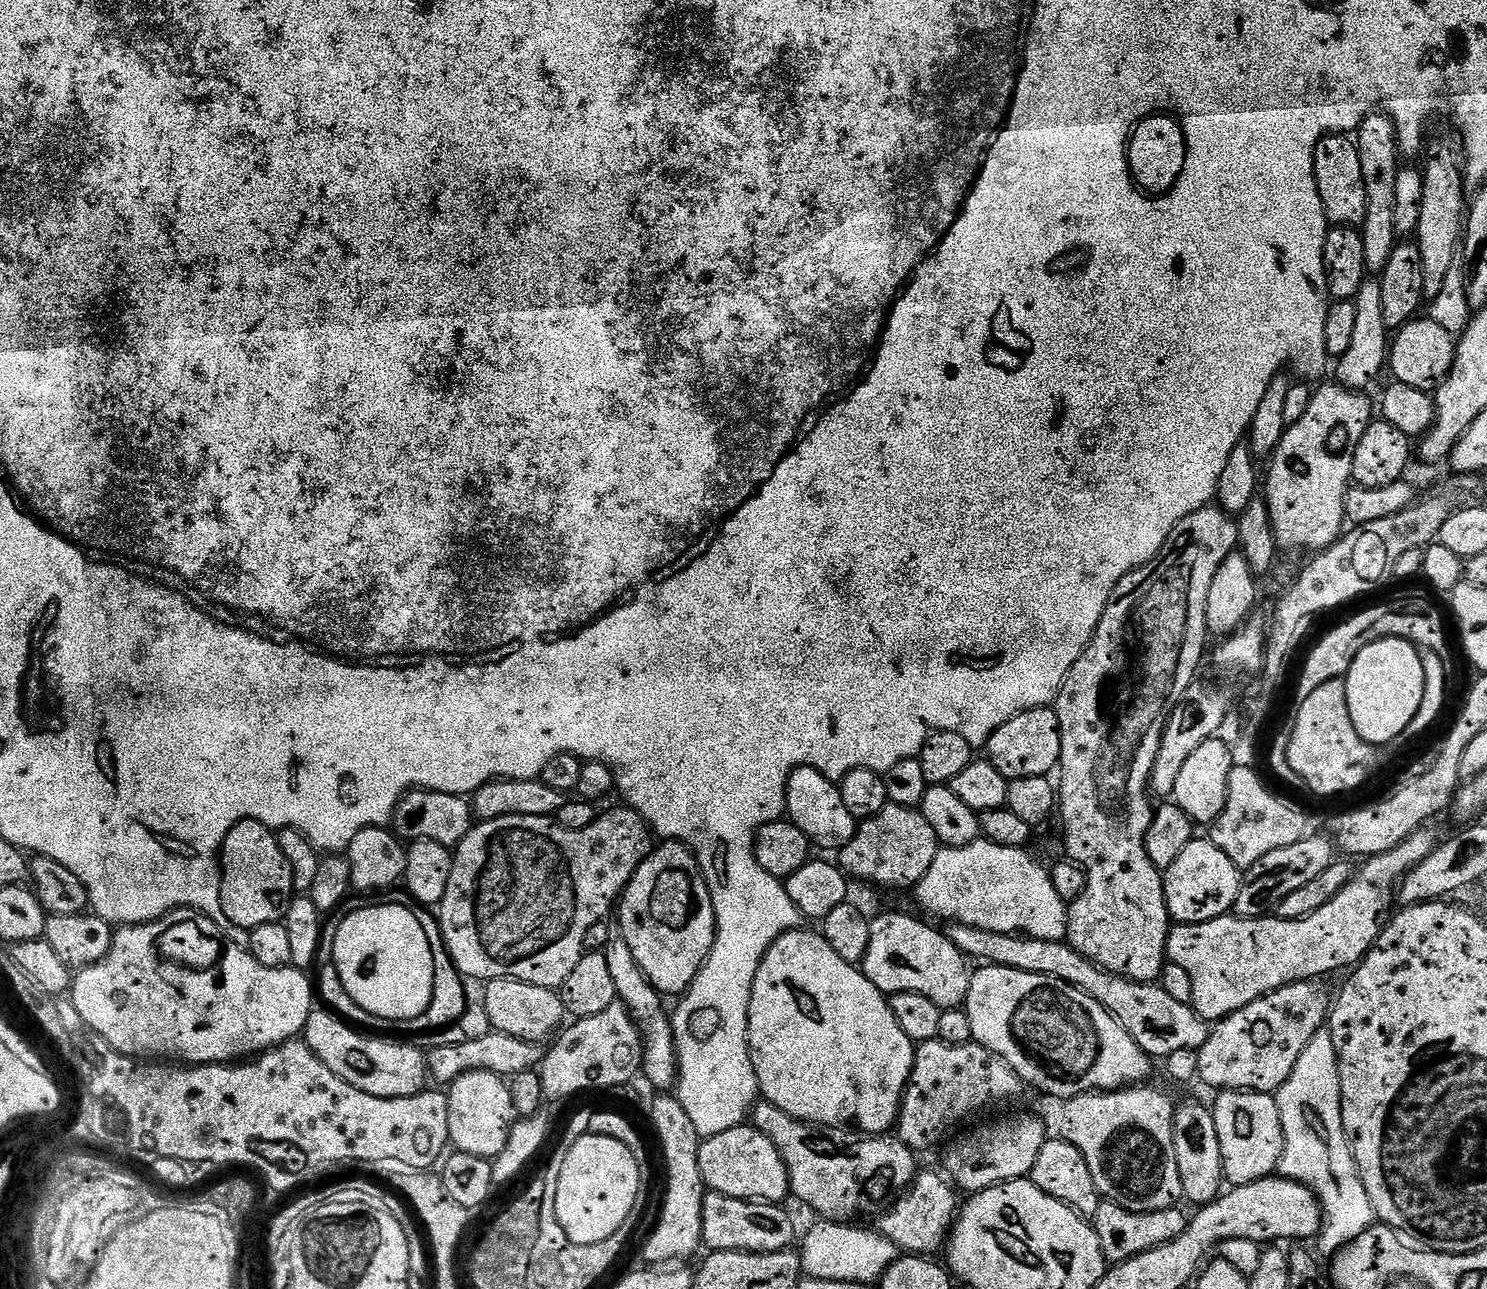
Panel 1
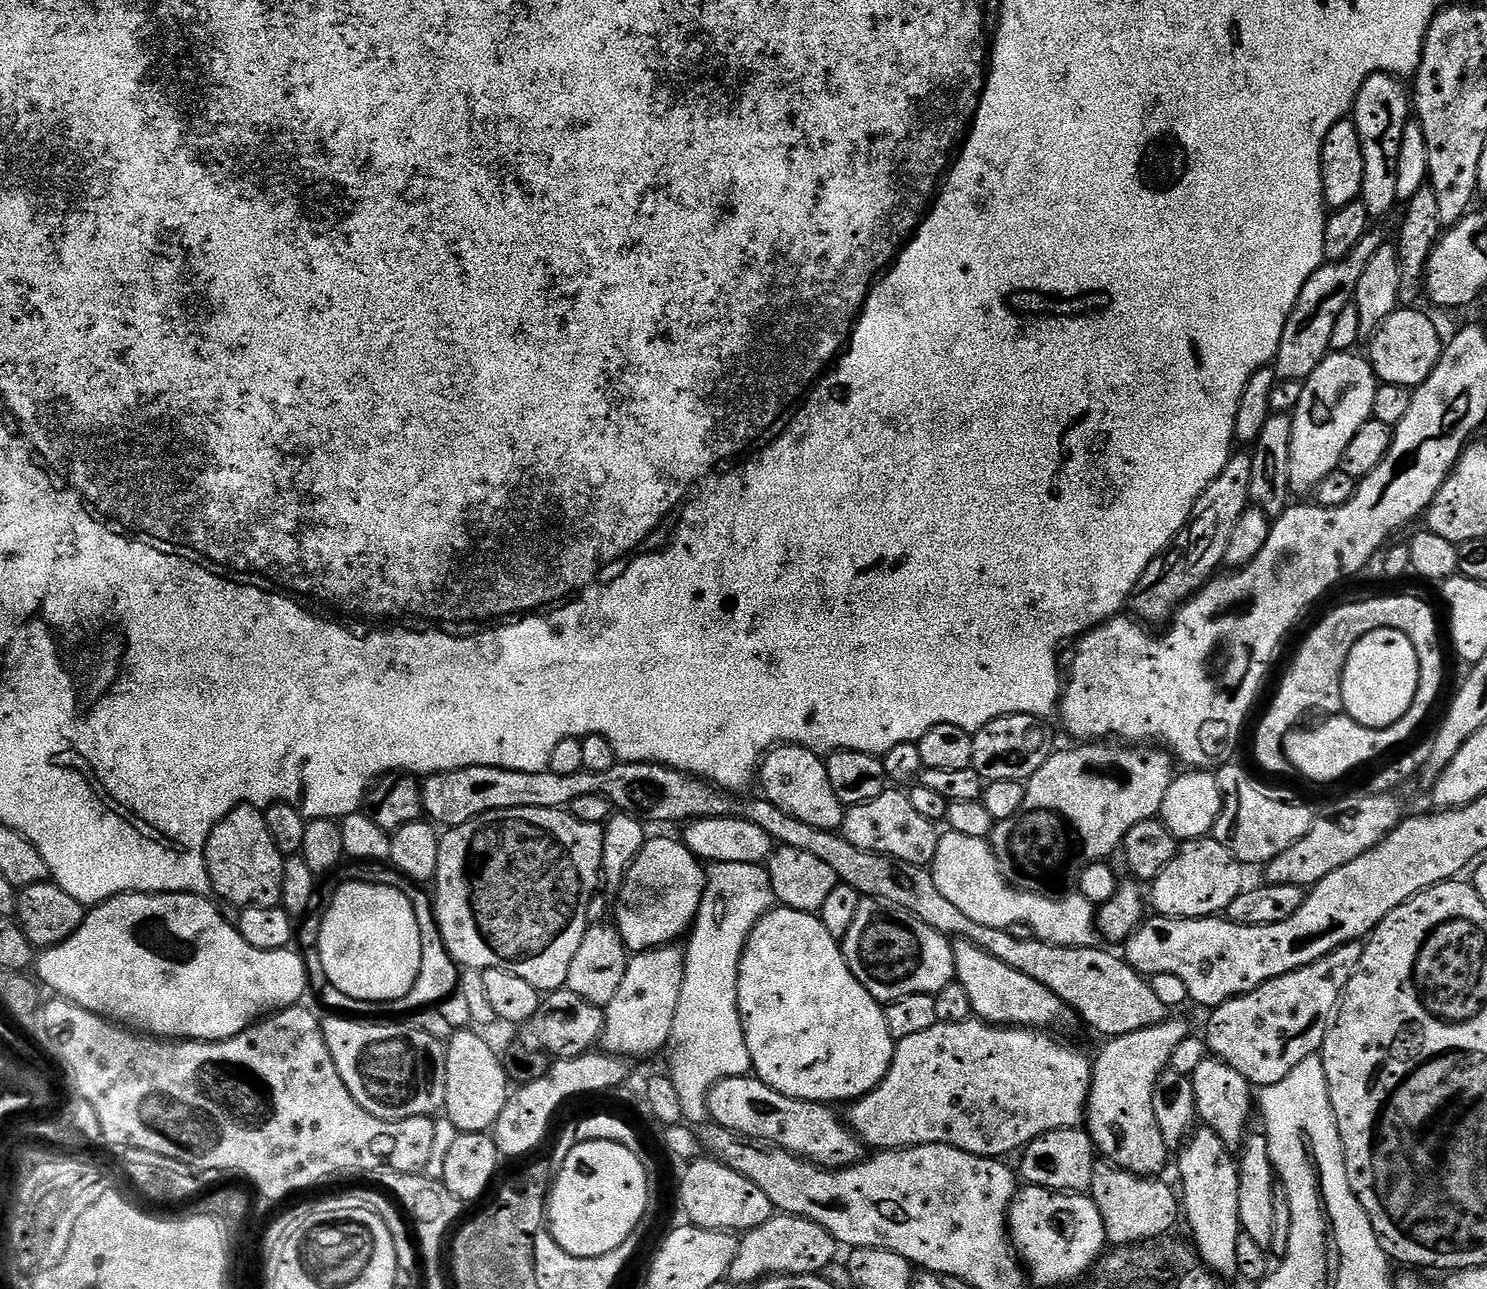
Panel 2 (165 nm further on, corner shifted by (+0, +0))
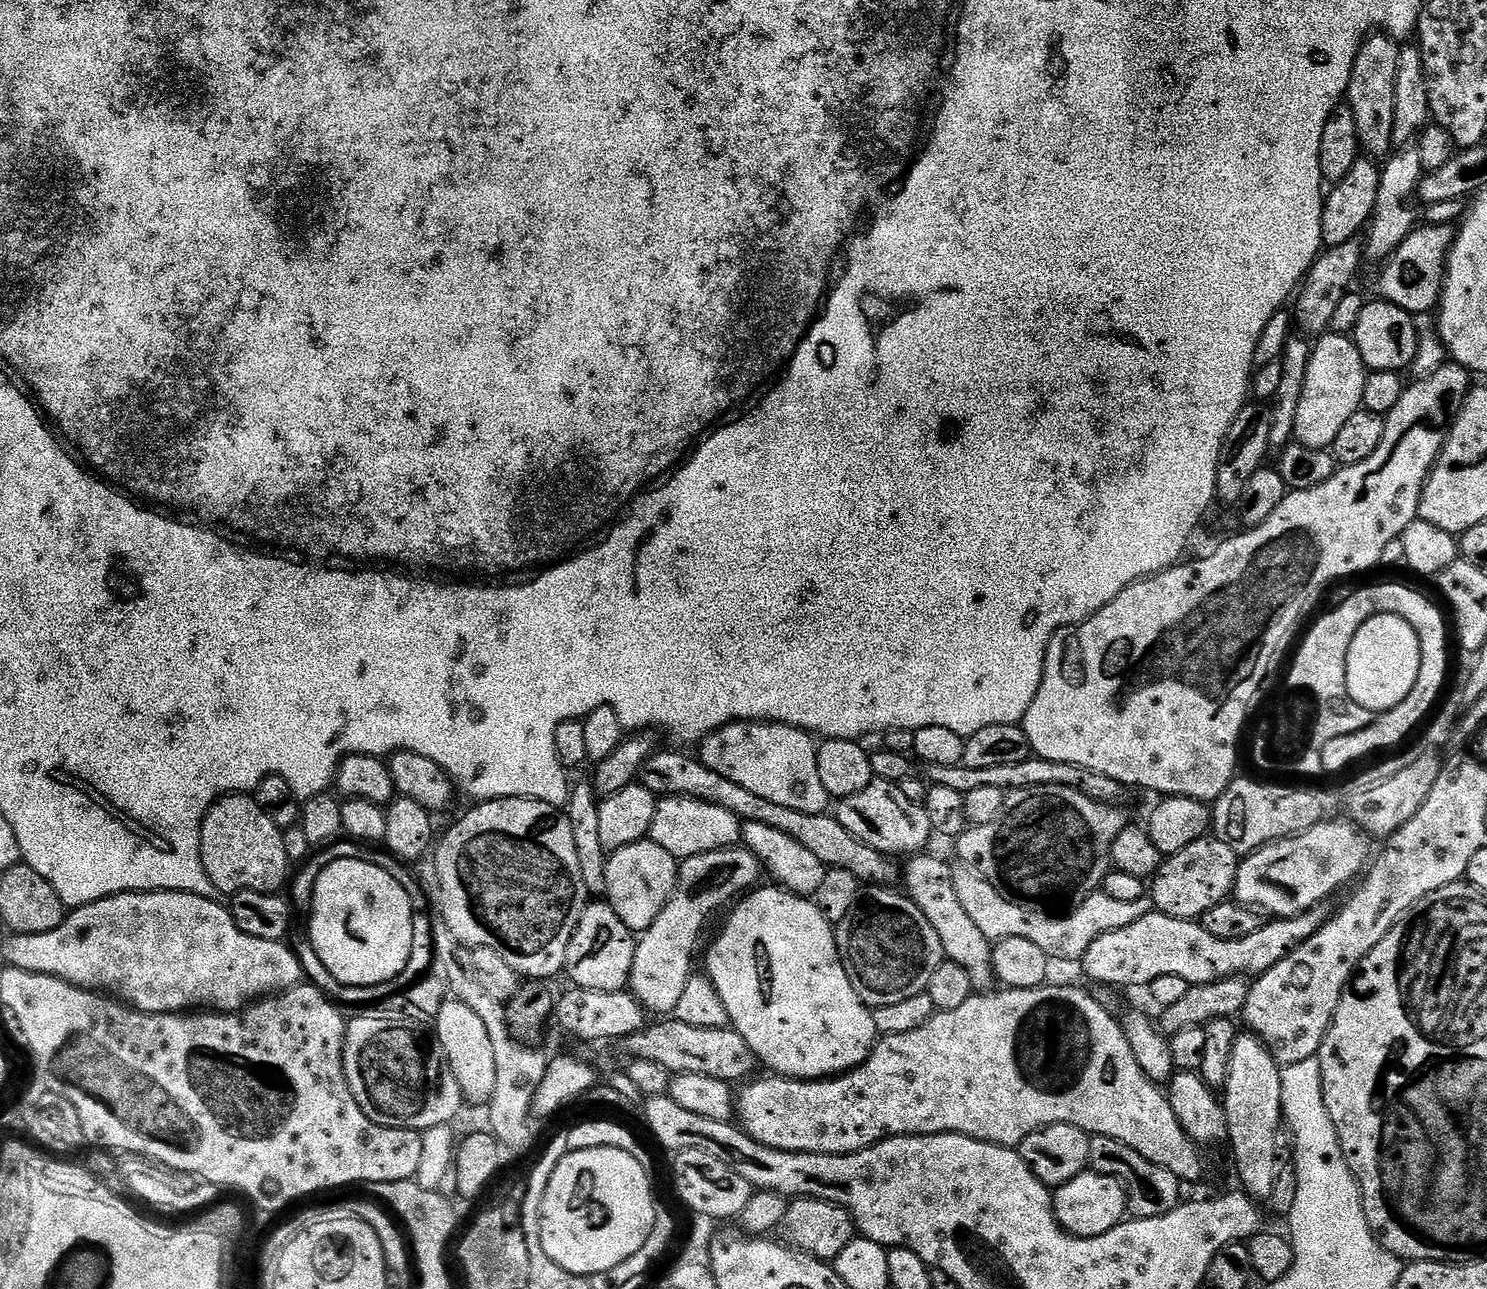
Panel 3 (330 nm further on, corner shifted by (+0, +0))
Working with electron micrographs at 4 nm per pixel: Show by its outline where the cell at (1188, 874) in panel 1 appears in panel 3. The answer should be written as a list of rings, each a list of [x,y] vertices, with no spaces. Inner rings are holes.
[[[1205,838],[1198,842],[1190,842],[1186,850],[1178,850],[1178,854],[1167,857],[1161,863],[1160,869],[1150,880],[1150,895],[1152,906],[1155,911],[1166,914],[1170,918],[1179,920],[1199,921],[1210,910],[1210,906],[1218,906],[1223,900],[1229,899],[1236,884],[1236,869],[1238,867],[1238,857],[1226,842],[1215,838]]]

